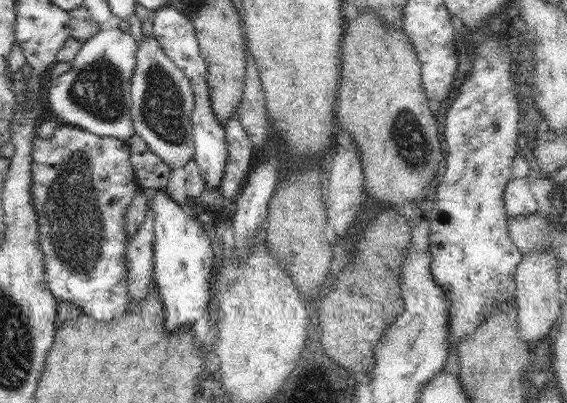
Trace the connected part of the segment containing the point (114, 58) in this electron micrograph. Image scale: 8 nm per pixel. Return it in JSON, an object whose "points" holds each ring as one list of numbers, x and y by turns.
{"points":[[119,28,99,30,96,36,83,42,82,48,71,63,71,68,49,83,47,101,49,101,51,110,65,124,77,125,94,135,113,136,124,141,128,140,135,133,130,109,132,108,131,80,136,68,137,50,138,42,133,39,130,32]]}

